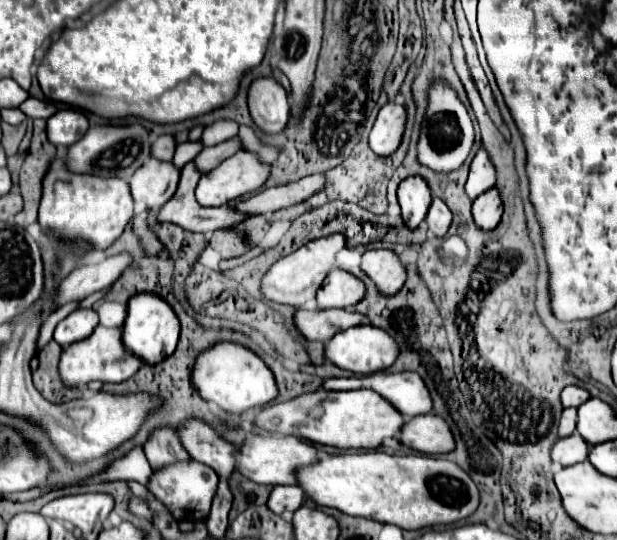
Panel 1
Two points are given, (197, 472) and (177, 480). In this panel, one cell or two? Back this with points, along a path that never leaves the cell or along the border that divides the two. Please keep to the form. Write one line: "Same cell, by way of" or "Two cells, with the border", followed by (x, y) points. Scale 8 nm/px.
Same cell, by way of (187, 478)

